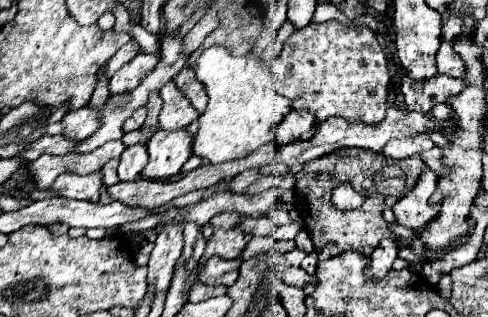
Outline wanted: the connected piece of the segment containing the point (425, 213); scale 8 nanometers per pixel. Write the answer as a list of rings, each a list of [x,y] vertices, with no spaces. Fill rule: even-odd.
[[[424,168],[416,186],[392,206],[394,216],[398,218],[398,224],[420,230],[422,226],[426,226],[438,216],[438,206],[428,204],[432,192],[436,190],[436,182],[438,182],[436,172],[432,172],[430,168]]]

